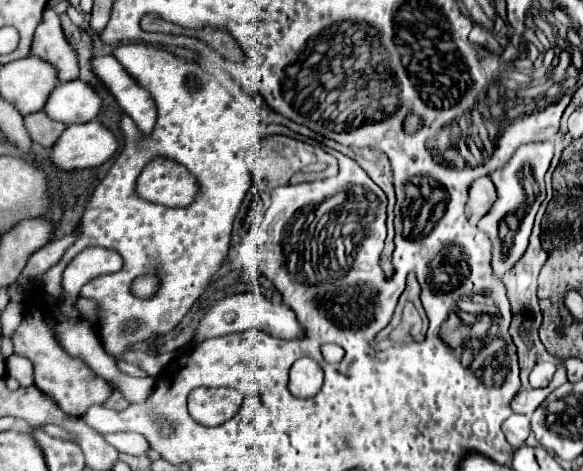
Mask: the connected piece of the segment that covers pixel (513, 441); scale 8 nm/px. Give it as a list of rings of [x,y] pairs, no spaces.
[[[510,415],[504,425],[502,425],[502,431],[508,439],[508,443],[518,449],[520,445],[524,445],[528,433],[530,433],[530,427],[528,427],[528,417],[524,415]]]

